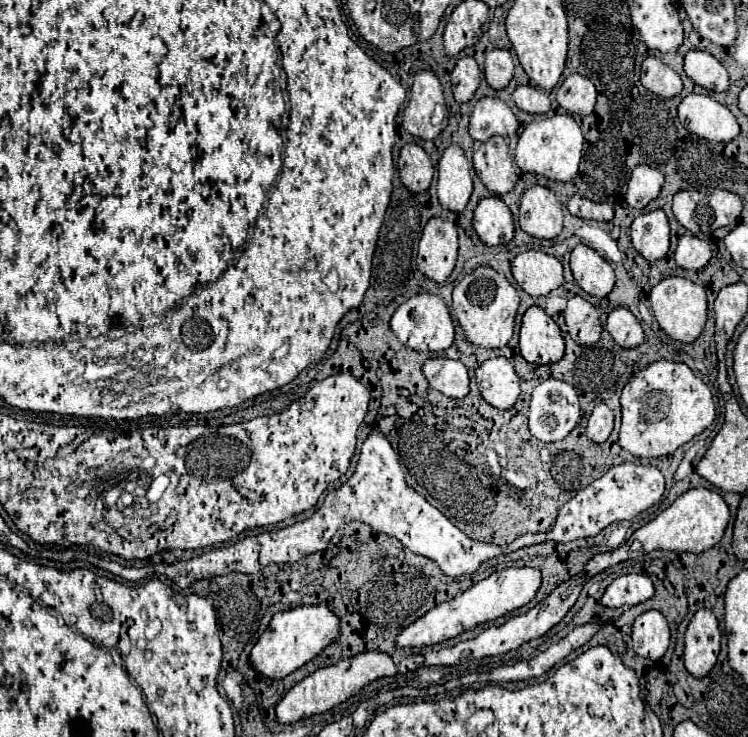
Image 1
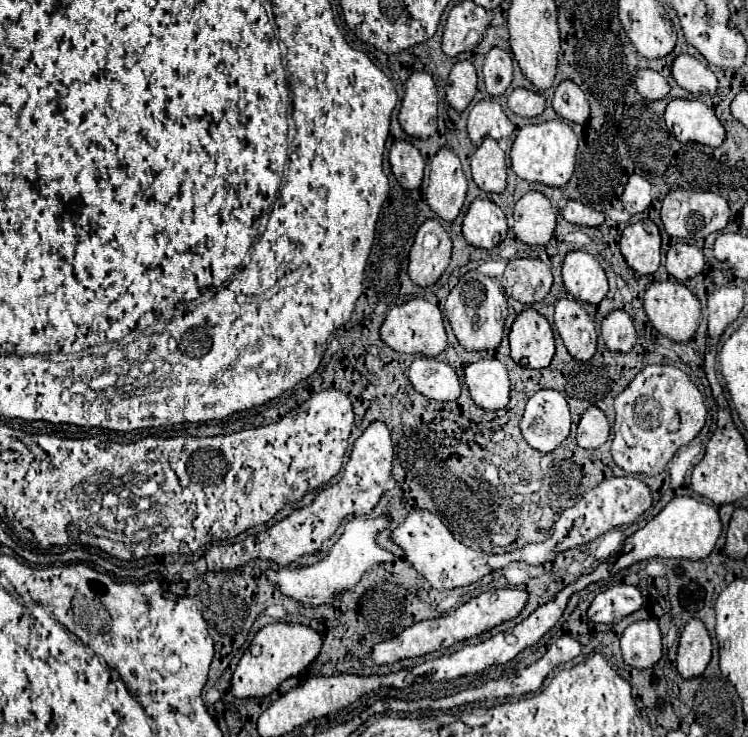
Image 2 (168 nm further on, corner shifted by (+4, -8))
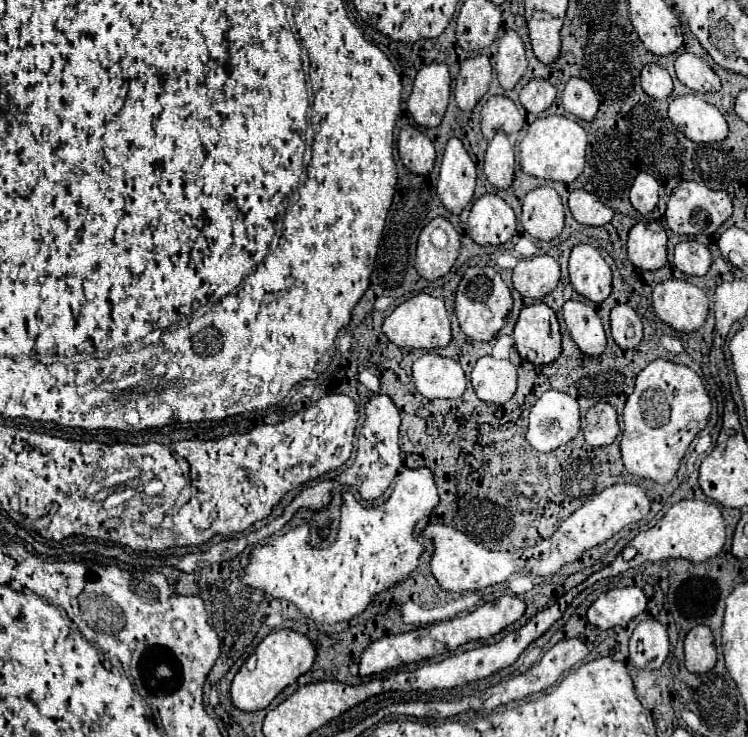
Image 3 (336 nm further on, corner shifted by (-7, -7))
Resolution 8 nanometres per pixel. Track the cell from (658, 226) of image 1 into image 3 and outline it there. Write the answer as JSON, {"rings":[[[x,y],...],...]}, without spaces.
{"rings":[[[638,222],[628,234],[628,258],[640,270],[660,270],[666,264],[666,242],[658,222]]]}

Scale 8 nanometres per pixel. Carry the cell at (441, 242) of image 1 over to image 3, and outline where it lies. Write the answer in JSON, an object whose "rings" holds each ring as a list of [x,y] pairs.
{"rings":[[[442,216],[434,218],[418,236],[416,272],[426,280],[438,280],[450,272],[460,252],[456,228]]]}

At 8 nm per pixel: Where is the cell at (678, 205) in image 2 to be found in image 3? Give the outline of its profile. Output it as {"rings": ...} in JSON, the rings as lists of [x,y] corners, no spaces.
{"rings":[[[680,182],[670,194],[666,208],[666,224],[674,234],[698,236],[698,234],[714,234],[728,218],[732,216],[732,200],[726,192],[710,190],[698,182]]]}

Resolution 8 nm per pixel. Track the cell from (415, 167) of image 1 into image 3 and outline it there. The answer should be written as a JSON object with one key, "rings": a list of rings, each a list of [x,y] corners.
{"rings":[[[404,126],[398,136],[398,152],[402,164],[418,176],[428,176],[434,168],[434,144],[414,126]]]}

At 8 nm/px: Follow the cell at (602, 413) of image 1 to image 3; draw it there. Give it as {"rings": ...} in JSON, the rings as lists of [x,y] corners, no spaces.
{"rings":[[[598,402],[586,412],[582,432],[584,432],[584,440],[594,448],[612,444],[620,432],[616,410],[606,402]]]}

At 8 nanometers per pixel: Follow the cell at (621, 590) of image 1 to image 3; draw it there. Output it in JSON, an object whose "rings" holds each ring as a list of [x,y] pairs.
{"rings":[[[614,588],[598,596],[588,608],[588,622],[606,630],[630,622],[646,610],[646,596],[640,588]]]}

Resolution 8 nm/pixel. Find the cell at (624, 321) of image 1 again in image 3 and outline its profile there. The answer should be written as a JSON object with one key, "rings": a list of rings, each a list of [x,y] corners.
{"rings":[[[620,304],[612,310],[610,332],[612,332],[614,342],[622,350],[636,348],[642,342],[642,322],[640,322],[638,314],[626,304]]]}

